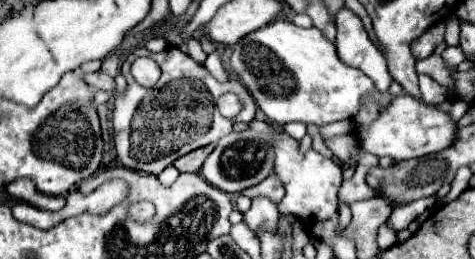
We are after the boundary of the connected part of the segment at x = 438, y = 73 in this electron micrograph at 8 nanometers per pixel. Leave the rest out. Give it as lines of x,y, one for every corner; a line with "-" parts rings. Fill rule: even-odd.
432,53
430,57
420,59
420,61
416,63
416,71
418,71
418,73
430,75
436,83
440,83
440,85
446,87
446,89
452,89
452,75
454,75
456,69
448,67
448,65
444,63
442,55

